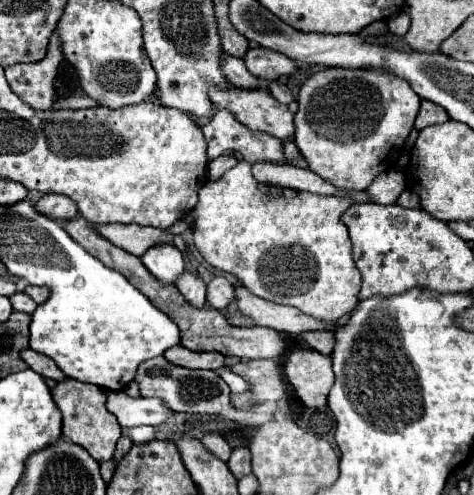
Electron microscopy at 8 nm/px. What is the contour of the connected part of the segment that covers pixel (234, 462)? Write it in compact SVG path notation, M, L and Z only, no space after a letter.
M235 447L231 451L231 457L227 461L231 473L239 479L247 473L251 473L251 455L249 455L249 449L247 447Z

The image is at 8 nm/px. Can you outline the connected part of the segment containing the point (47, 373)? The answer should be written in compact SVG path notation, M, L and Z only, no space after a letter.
M23 349L21 351L21 359L29 365L29 369L41 373L47 379L53 379L53 381L63 381L65 379L63 371L57 365L53 365L53 361L47 355L43 355L43 353L37 353L33 349Z

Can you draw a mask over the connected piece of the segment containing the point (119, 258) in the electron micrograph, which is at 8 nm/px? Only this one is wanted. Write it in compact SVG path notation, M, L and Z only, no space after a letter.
M77 215L69 221L63 221L63 229L69 233L69 237L79 243L85 251L89 251L91 255L95 255L97 259L101 259L107 267L119 271L123 277L127 277L127 281L137 287L157 309L165 311L175 325L181 331L181 345L191 349L191 351L219 351L223 355L235 355L235 357L249 357L249 359L283 359L283 355L287 353L287 335L285 333L277 333L269 327L231 327L227 323L227 319L211 307L203 307L203 309L195 309L191 307L183 295L179 293L177 287L173 285L161 285L141 263L139 257L115 247L113 243L109 243L105 237L101 237L95 227L85 221L85 217Z

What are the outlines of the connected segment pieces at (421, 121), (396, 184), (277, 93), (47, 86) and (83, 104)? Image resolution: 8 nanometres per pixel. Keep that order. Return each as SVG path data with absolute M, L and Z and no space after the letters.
M421 101L421 111L417 115L417 121L415 121L415 127L417 129L423 129L423 127L429 127L429 125L437 125L437 123L443 123L447 121L449 115L445 113L445 109L441 105L435 105L431 101Z
M389 169L377 175L369 185L369 189L365 189L365 193L369 193L369 199L373 203L393 205L403 189L405 189L405 175L397 169Z
M269 81L269 91L271 91L271 95L279 101L279 103L291 103L293 101L293 95L291 95L291 91L287 89L287 85L281 85L279 81Z
M55 29L43 61L17 63L5 67L5 77L9 81L9 87L19 95L21 101L31 105L33 109L51 109L51 103L55 99L53 81L61 59L63 59L63 51L59 41L59 29Z
M71 95L71 97L65 97L65 99L57 99L53 103L53 109L89 109L89 107L95 107L97 103L87 97L87 95Z

